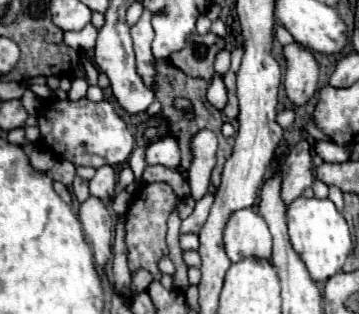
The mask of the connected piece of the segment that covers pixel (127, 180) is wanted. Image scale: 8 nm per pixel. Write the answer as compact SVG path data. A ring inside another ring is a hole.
M126 167L126 169L122 169L120 171L120 175L118 175L118 185L116 185L116 189L114 189L114 195L110 197L110 201L120 193L120 191L124 191L130 183L134 183L134 175L132 175L132 171Z

